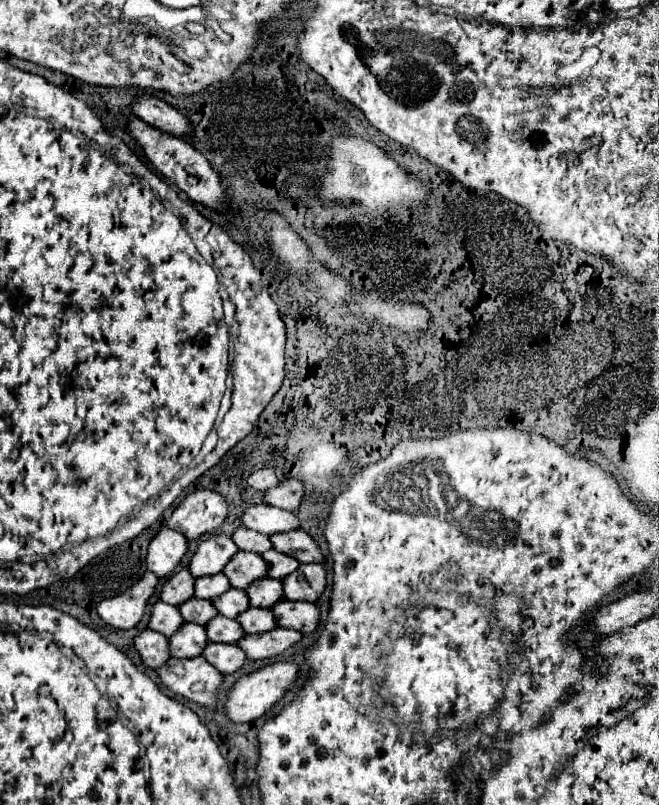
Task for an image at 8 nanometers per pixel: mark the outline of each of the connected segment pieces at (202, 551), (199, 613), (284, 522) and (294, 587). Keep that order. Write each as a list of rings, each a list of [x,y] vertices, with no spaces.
[[[218,534],[200,542],[196,554],[190,560],[192,576],[200,578],[200,576],[212,576],[212,574],[222,572],[224,566],[232,560],[232,556],[238,550],[240,548],[232,542],[232,538],[224,534]]]
[[[190,598],[188,602],[178,606],[184,622],[194,622],[200,626],[206,626],[218,612],[212,606],[210,600],[198,600],[198,598]]]
[[[260,504],[260,506],[250,506],[244,512],[244,526],[256,532],[262,532],[266,536],[272,536],[278,532],[296,530],[292,526],[300,528],[300,520],[292,512],[286,512],[268,504]]]
[[[300,564],[296,572],[284,578],[284,596],[288,600],[316,602],[326,588],[324,564]]]

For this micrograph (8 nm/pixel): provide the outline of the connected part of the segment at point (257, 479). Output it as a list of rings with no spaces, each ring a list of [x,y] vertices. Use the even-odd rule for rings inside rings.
[[[262,468],[262,470],[248,476],[248,484],[258,492],[266,492],[266,490],[278,486],[280,478],[276,476],[276,472],[272,468]]]

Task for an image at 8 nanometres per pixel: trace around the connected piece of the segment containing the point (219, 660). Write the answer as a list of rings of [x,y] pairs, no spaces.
[[[210,642],[206,646],[206,650],[204,650],[204,658],[214,668],[218,668],[222,674],[232,674],[232,672],[236,672],[244,664],[246,654],[236,644],[212,644]]]

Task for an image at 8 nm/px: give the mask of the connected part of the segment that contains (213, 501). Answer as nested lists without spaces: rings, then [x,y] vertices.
[[[196,490],[182,500],[166,524],[188,540],[196,540],[204,534],[216,532],[226,522],[226,516],[228,502],[224,496],[212,490]]]

